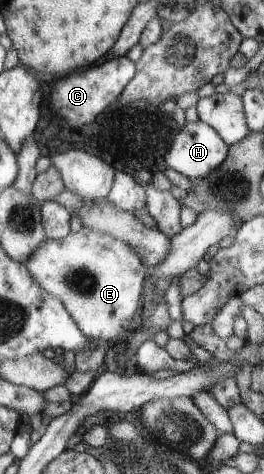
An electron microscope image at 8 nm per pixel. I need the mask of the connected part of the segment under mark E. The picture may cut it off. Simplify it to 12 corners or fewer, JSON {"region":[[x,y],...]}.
{"region":[[83,226],[23,265],[86,338],[114,347],[150,266]]}

